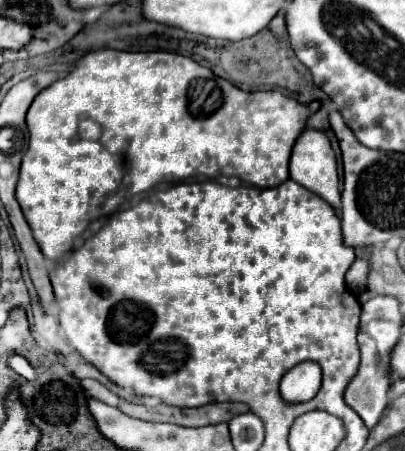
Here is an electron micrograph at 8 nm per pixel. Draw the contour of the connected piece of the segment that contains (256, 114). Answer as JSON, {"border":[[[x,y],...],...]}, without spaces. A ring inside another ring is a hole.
{"border":[[[114,49],[92,51],[80,59],[80,63],[76,65],[74,71],[70,71],[64,79],[52,83],[48,89],[40,91],[36,95],[36,99],[32,101],[28,115],[26,115],[26,125],[30,131],[30,145],[22,159],[20,179],[16,185],[16,199],[22,207],[22,213],[30,225],[32,235],[34,235],[40,251],[44,253],[44,257],[58,261],[64,253],[68,253],[72,249],[74,239],[84,233],[84,229],[90,225],[90,221],[116,213],[124,201],[130,201],[134,195],[140,195],[162,181],[196,177],[196,175],[204,175],[204,177],[236,175],[240,181],[248,181],[256,187],[276,187],[276,185],[284,183],[288,179],[288,161],[290,161],[292,147],[294,147],[298,135],[304,131],[310,113],[312,113],[312,105],[298,103],[296,99],[290,99],[290,97],[282,95],[280,91],[246,93],[246,91],[234,87],[232,83],[228,83],[226,79],[214,75],[208,67],[202,67],[196,61],[192,61],[184,55],[178,55],[178,53],[168,53],[168,51],[130,53],[130,51],[114,51]]]}

